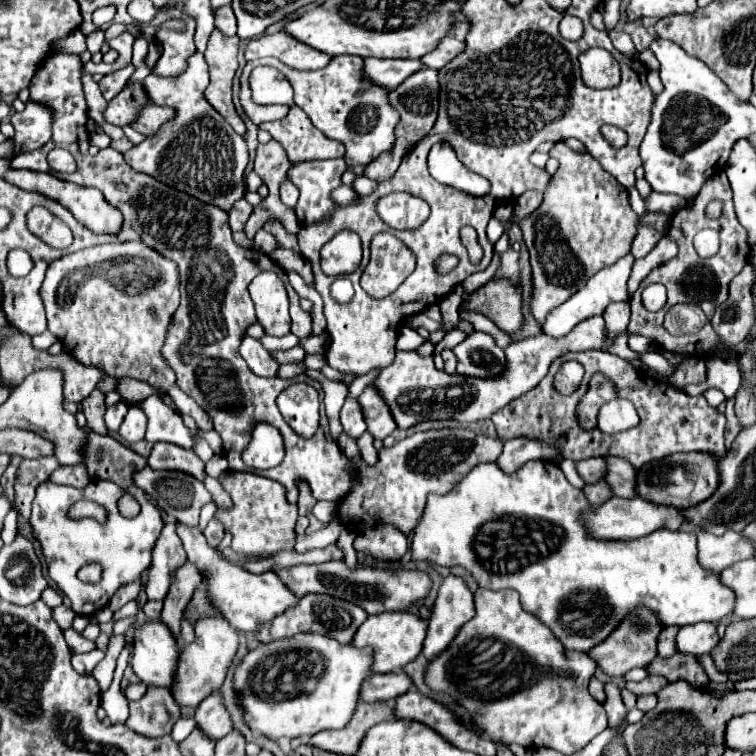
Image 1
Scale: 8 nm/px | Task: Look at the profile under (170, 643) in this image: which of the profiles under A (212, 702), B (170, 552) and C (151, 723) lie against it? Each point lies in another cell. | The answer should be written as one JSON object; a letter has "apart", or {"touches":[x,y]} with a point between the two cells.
{"A":"apart","B":"apart","C":{"touches":[159,686]}}

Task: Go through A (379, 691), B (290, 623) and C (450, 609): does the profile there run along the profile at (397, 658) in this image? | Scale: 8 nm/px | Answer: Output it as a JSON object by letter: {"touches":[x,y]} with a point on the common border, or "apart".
{"A":{"touches":[386,672]},"B":{"touches":[358,627]},"C":{"touches":[425,635]}}

